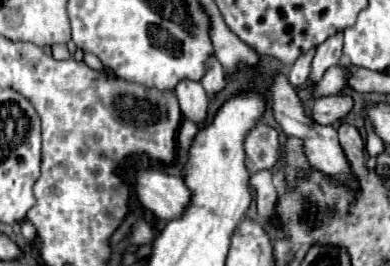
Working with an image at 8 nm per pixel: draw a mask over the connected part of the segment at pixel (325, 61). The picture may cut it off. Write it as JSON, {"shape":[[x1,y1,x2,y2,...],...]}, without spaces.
{"shape":[[335,33,331,37,327,37,319,47,317,47,317,55,313,59,313,71,311,71,311,81,321,79,321,75,331,67,331,65,339,65,341,57,343,57,343,33]]}

